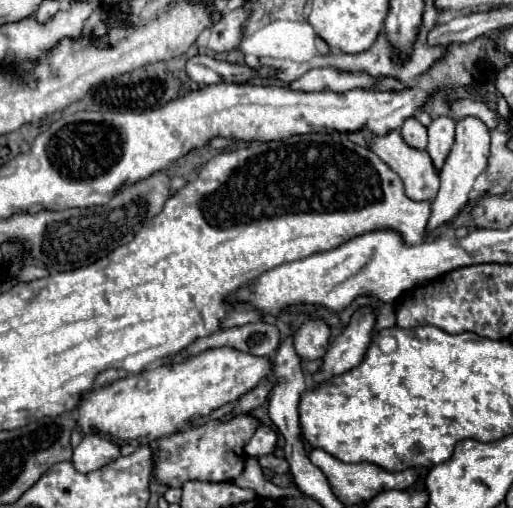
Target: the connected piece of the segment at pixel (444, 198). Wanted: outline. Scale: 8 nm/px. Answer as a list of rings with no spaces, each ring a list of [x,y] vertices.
[[[479,117],[459,119],[455,143],[453,143],[451,153],[445,159],[445,165],[441,169],[441,187],[439,187],[439,193],[431,205],[433,213],[429,219],[429,229],[435,229],[435,227],[451,221],[463,209],[463,205],[469,201],[469,191],[473,189],[475,179],[487,167],[487,157],[489,157],[489,129],[487,129],[487,125]]]

